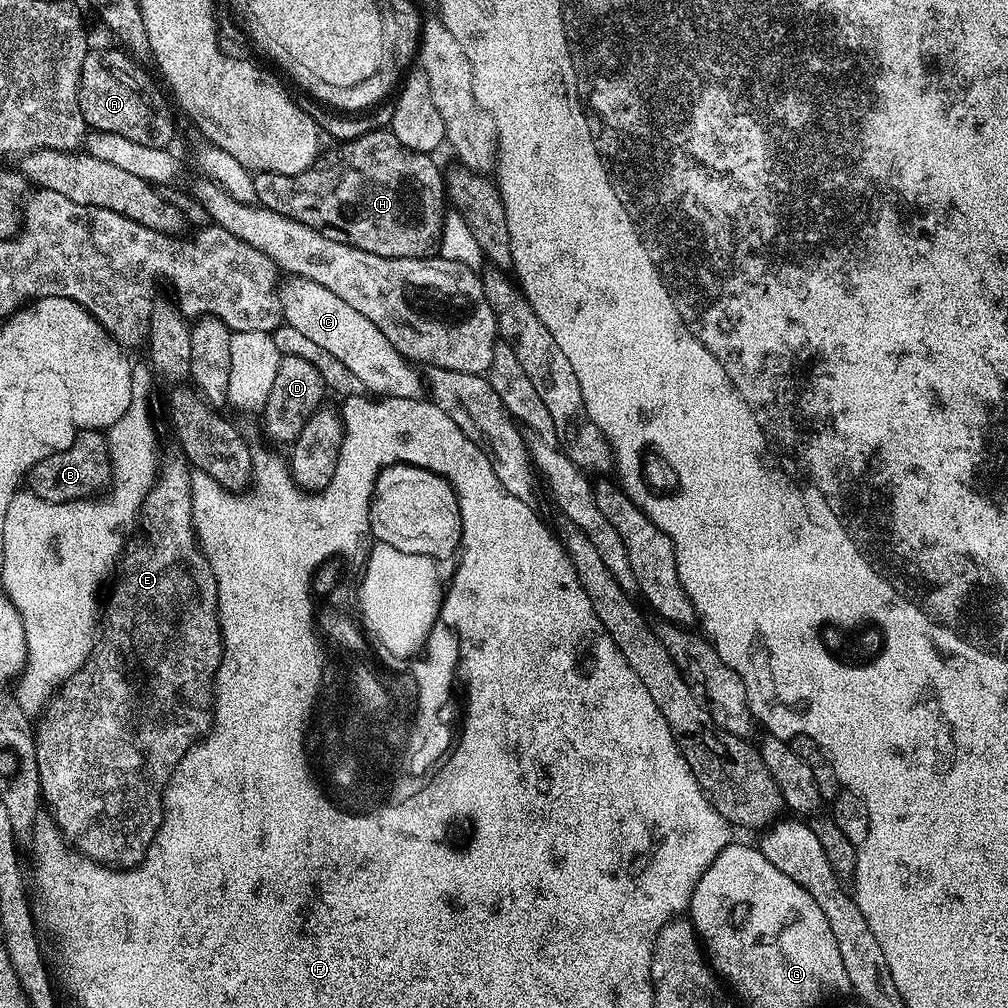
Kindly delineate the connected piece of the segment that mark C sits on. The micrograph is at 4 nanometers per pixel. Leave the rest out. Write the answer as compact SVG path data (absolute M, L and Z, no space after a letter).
M301 276L285 279L280 288L280 301L284 311L284 323L294 326L305 338L311 338L314 346L322 346L322 350L330 350L338 362L342 362L358 377L358 382L369 393L377 397L393 396L394 398L423 397L426 384L415 367L394 346L390 346L390 338L370 322L370 318L362 318L354 306L346 306L338 294L330 294L326 286L318 286L318 282L310 282Z

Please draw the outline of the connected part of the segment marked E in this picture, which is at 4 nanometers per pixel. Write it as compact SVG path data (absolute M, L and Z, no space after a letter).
M187 471L161 473L159 480L144 499L142 524L143 520L148 541L138 545L129 556L127 553L119 565L118 575L115 577L116 585L113 586L112 593L109 596L107 593L106 596L106 607L102 612L102 639L98 647L93 655L87 657L84 667L63 685L60 692L47 705L42 716L44 721L41 724L39 721L35 729L40 791L43 801L56 811L55 825L77 851L91 857L92 860L99 860L108 866L119 866L124 870L135 868L148 855L148 847L156 839L156 832L164 822L165 784L168 783L178 762L182 762L182 758L190 751L192 745L209 735L212 727L216 671L224 653L224 639L220 633L220 619L216 613L218 590L214 582L214 570L210 570L210 562L206 562L206 558L201 554L200 546L196 543L196 532L192 529L192 488Z

